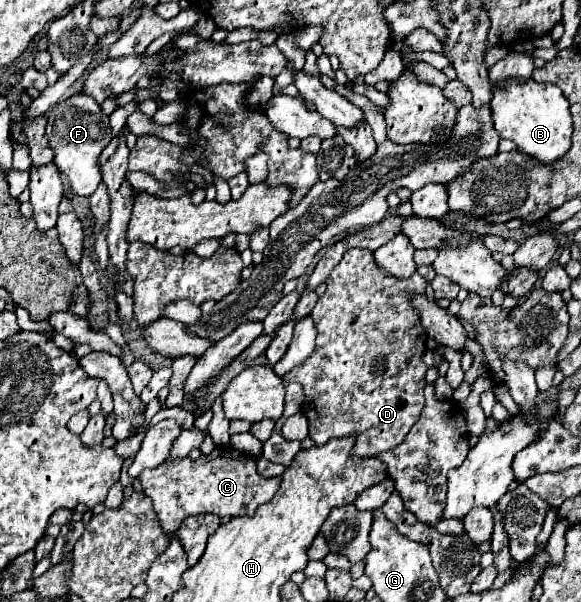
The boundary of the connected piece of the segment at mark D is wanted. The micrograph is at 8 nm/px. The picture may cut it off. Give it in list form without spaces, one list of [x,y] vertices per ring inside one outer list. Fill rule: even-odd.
[[[350,248],[330,272],[326,286],[326,292],[318,298],[310,314],[318,330],[316,350],[296,372],[290,372],[282,380],[284,384],[300,382],[304,386],[306,398],[302,412],[310,424],[308,436],[316,442],[316,446],[322,446],[332,438],[352,436],[356,438],[352,456],[376,458],[402,442],[424,406],[426,364],[422,362],[422,354],[426,352],[428,336],[422,328],[420,316],[414,314],[406,296],[410,292],[424,292],[426,280],[418,272],[408,280],[388,276],[374,264],[370,250]]]

